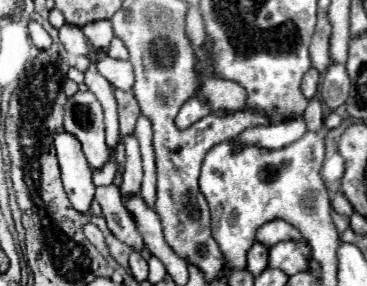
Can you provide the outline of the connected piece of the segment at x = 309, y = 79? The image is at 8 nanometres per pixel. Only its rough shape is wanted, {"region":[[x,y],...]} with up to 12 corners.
{"region":[[310,68],[302,80],[302,92],[308,100],[318,92],[320,72]]}

